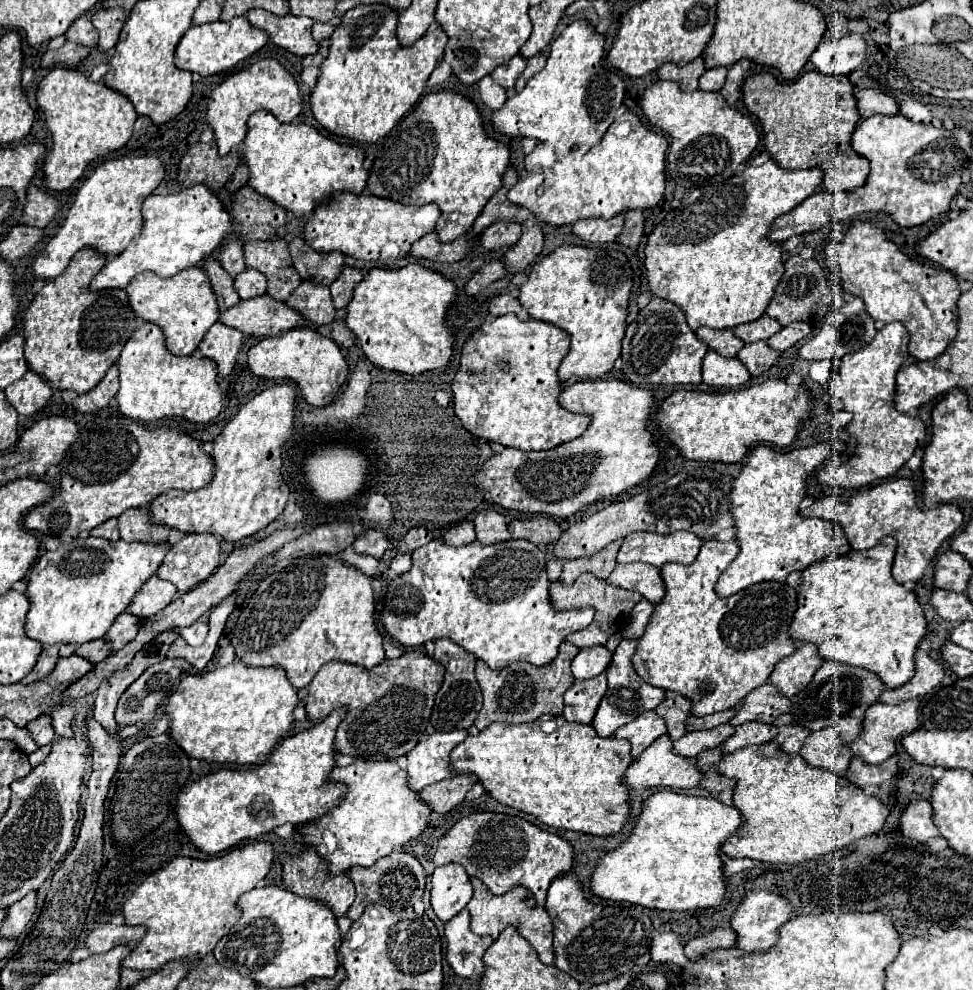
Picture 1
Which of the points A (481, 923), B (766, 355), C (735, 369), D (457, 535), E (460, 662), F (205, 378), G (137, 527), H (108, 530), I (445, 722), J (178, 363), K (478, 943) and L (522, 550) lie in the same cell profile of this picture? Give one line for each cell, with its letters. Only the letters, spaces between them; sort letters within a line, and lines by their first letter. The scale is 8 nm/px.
A
B
C
D
E I
F J
G
H
K
L

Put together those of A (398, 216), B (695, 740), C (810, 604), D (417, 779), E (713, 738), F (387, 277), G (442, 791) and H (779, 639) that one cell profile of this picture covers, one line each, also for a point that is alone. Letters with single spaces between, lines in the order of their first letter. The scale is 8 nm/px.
A
B E
C
D
F
G
H

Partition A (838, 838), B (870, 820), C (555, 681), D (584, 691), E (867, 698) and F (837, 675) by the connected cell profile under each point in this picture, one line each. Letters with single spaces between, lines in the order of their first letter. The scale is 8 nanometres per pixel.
A B
C
D
E F

